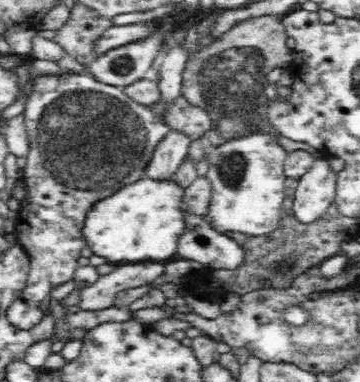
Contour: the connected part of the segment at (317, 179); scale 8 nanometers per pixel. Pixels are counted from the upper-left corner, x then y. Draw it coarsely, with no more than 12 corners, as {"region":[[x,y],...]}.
{"region":[[325,156],[298,179],[292,213],[315,223],[333,203],[336,173]]}

